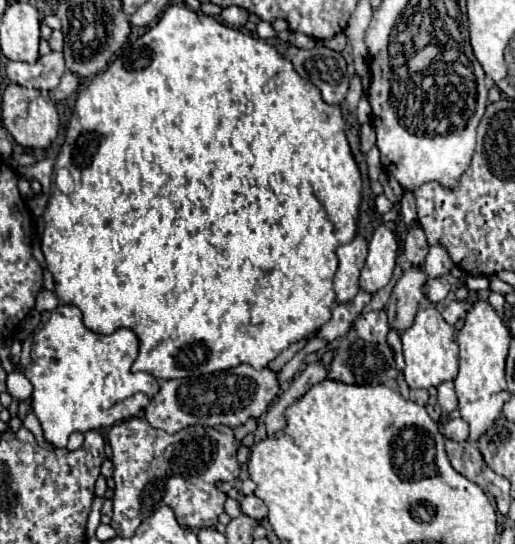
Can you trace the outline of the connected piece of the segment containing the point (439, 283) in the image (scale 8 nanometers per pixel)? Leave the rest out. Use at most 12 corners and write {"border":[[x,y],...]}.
{"border":[[430,278],[426,296],[430,302],[442,302],[450,292],[446,278]]}

